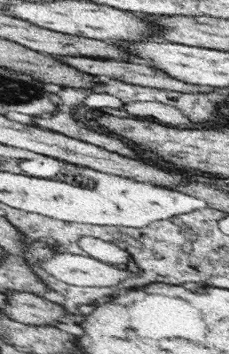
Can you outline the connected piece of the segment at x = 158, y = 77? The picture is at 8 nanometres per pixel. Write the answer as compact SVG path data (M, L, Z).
M54 56L63 64L94 77L106 76L139 86L167 89L175 92L211 92L212 87L181 82L166 72L141 62L125 62L85 56Z

